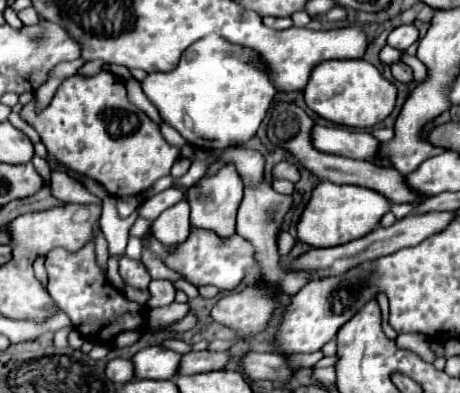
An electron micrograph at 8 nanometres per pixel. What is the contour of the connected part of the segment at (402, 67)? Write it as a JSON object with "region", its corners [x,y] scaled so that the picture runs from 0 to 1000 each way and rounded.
{"region":[[[857,160],[852,165],[852,191],[861,206],[870,211],[896,211],[896,176],[883,165],[883,160]]]}

